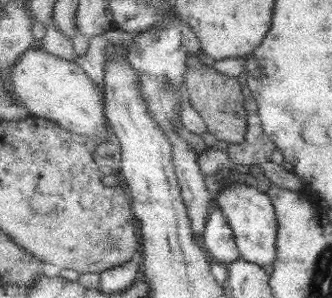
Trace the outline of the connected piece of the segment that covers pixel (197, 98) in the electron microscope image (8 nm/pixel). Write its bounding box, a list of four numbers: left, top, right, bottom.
[185,55,249,144]

